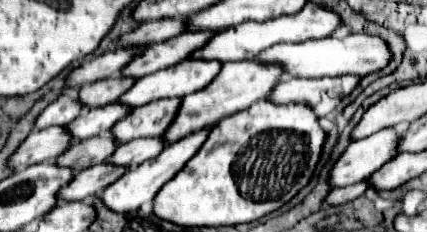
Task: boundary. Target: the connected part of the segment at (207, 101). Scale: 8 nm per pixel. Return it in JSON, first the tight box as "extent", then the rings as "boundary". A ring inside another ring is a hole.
{"extent":[162,60,282,146],"boundary":[[[256,60],[222,64],[218,78],[214,78],[214,82],[210,82],[210,86],[182,98],[182,106],[178,110],[178,118],[174,118],[174,126],[170,126],[170,130],[166,130],[166,134],[162,136],[162,138],[166,138],[166,146],[178,142],[186,134],[198,132],[202,128],[210,128],[210,126],[218,124],[222,118],[232,116],[240,110],[246,110],[248,106],[252,106],[254,102],[258,102],[262,98],[268,98],[268,94],[272,92],[274,84],[280,78],[282,78],[282,70],[278,66],[264,66],[264,64],[258,64]]]}

